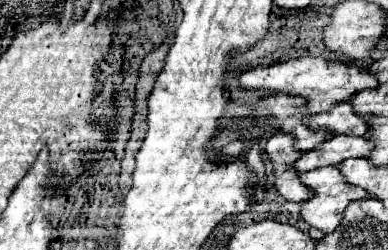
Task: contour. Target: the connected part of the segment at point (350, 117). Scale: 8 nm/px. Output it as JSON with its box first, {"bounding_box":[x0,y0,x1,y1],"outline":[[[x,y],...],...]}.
{"bounding_box":[308,103,368,135],"outline":[[[340,103],[326,113],[312,115],[308,119],[310,129],[326,129],[330,133],[348,133],[348,135],[364,135],[368,131],[366,119],[358,117],[350,103]]]}

